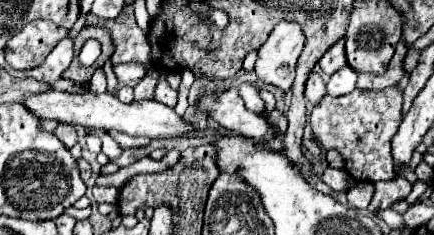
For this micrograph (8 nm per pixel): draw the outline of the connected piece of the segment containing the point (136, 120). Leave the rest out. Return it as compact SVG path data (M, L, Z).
M49 89L39 95L31 95L21 101L37 119L53 119L67 125L81 125L81 127L93 127L93 129L115 129L123 131L127 135L135 137L147 137L147 139L187 139L187 137L205 137L195 125L187 123L183 117L179 117L171 107L149 99L149 101L133 101L129 105L121 103L117 97L109 93L71 93L71 91L57 91Z

